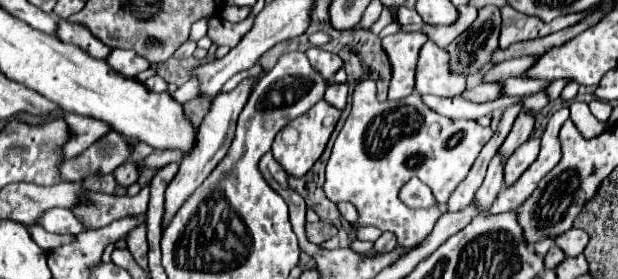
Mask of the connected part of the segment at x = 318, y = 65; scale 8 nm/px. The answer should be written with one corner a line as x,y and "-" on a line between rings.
310,48
310,50
306,52
306,56
308,56
310,64
312,64
322,76
328,76
328,78
332,78
334,72
342,68
342,58
340,58
340,56
332,54
332,52
324,52
324,50
320,50
320,48

